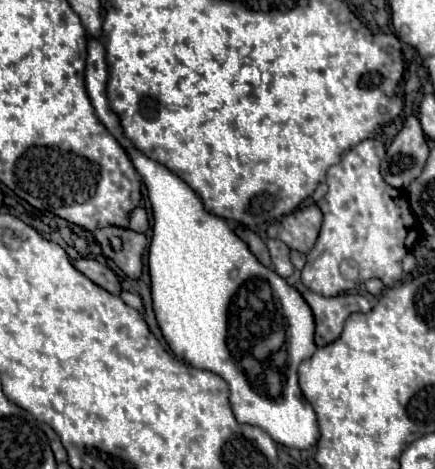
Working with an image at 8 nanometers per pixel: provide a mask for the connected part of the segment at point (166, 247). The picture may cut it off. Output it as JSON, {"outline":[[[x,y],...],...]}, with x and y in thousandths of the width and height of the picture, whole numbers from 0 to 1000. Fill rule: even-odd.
{"outline":[[[205,81],[200,90],[200,128],[195,128],[195,179],[200,196],[209,196],[214,230],[223,230],[223,252],[241,264],[241,273],[292,316],[306,354],[329,375],[338,397],[343,426],[352,439],[352,512],[343,525],[343,584],[347,584],[347,635],[352,661],[384,725],[389,742],[407,763],[421,763],[448,785],[494,793],[526,819],[526,861],[540,878],[545,900],[595,908],[609,917],[632,942],[669,955],[715,955],[729,942],[729,887],[701,844],[692,844],[692,827],[683,814],[683,780],[724,751],[720,729],[720,670],[692,627],[664,610],[641,584],[600,567],[554,507],[522,482],[517,469],[499,461],[480,461],[462,439],[462,426],[416,380],[389,371],[366,345],[333,337],[306,307],[278,286],[278,269],[269,247],[251,235],[251,217],[241,209],[241,98],[237,90]]]}

